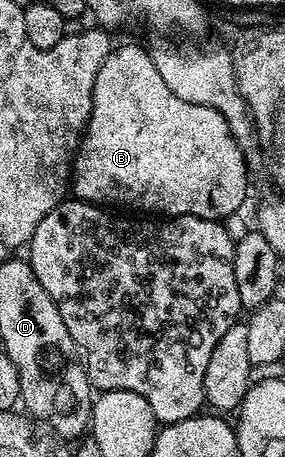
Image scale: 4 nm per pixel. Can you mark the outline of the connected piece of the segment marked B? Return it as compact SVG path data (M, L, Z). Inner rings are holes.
M117 46L110 54L102 61L102 65L98 69L98 77L94 77L94 97L92 98L92 112L88 118L88 128L84 131L84 137L80 141L80 148L76 151L76 154L72 160L72 178L70 180L70 191L75 198L83 199L87 202L97 205L111 205L116 209L124 209L120 207L133 207L133 212L136 213L156 213L152 211L161 211L159 214L164 217L175 217L178 215L193 215L199 219L215 219L217 221L227 220L227 215L232 215L240 206L244 203L244 198L248 195L248 167L244 164L244 158L246 158L246 152L243 147L237 143L235 137L230 133L230 125L226 125L226 121L220 113L218 113L212 107L206 105L194 105L190 101L182 101L182 97L176 96L174 93L170 93L170 89L166 86L166 81L162 81L162 73L158 73L158 69L154 65L151 54L147 50L143 51L140 47L120 47Z

